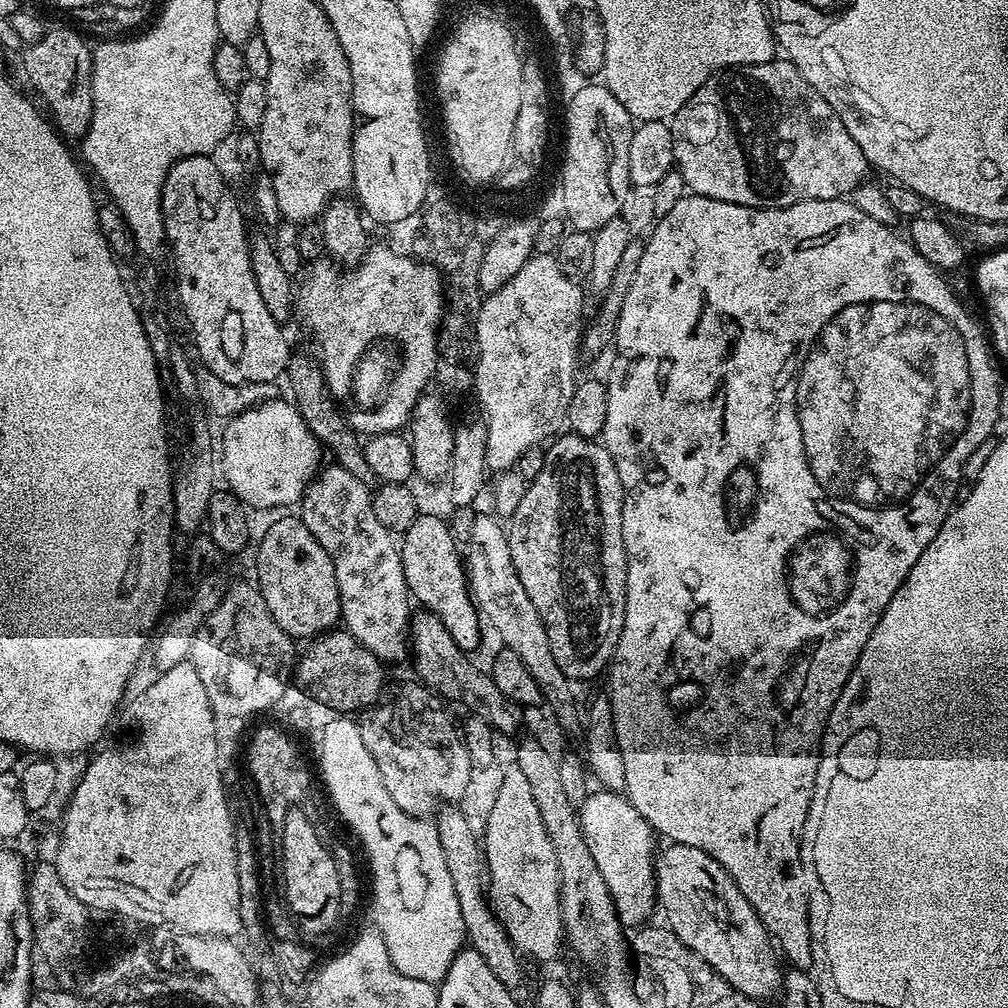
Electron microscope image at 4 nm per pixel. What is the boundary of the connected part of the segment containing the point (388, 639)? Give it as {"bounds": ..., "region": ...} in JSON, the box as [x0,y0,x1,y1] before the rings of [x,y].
{"bounds":[300,464,412,664],"region":[[[330,464],[328,468],[323,467],[306,488],[300,501],[300,519],[334,563],[343,627],[380,659],[381,663],[390,664],[407,657],[412,598],[405,582],[405,572],[402,570],[399,545],[393,533],[386,530],[382,522],[375,517],[371,493],[371,489],[359,482],[344,467]]]}

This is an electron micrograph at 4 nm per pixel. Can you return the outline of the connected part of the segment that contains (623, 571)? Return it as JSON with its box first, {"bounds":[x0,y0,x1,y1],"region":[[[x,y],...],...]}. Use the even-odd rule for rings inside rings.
{"bounds":[506,435,628,682],"region":[[[557,435],[547,445],[542,474],[527,485],[522,502],[507,521],[506,531],[518,579],[545,624],[554,661],[562,674],[577,682],[592,680],[611,665],[624,625],[628,559],[622,542],[624,491],[614,458],[595,439],[567,435]]]}

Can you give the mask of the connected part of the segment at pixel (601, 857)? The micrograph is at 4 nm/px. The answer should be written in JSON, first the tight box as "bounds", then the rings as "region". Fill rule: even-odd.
{"bounds":[578,790,658,930],"region":[[[607,790],[589,791],[587,798],[580,803],[578,815],[586,846],[590,846],[590,854],[610,890],[620,923],[628,930],[639,929],[658,904],[654,863],[658,843],[652,827],[638,810],[634,810],[627,795]]]}

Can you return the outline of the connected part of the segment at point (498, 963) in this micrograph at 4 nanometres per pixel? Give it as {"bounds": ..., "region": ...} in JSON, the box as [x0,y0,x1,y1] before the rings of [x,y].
{"bounds":[434,806,524,989],"region":[[[444,806],[435,813],[434,823],[438,830],[438,842],[442,842],[442,855],[446,858],[446,870],[450,870],[450,882],[454,886],[454,894],[458,894],[458,907],[462,909],[462,922],[467,943],[482,958],[486,958],[486,966],[498,977],[507,988],[515,989],[516,984],[524,980],[524,972],[520,969],[522,963],[504,928],[500,925],[486,895],[486,869],[482,859],[481,837],[470,832],[459,807]]]}

